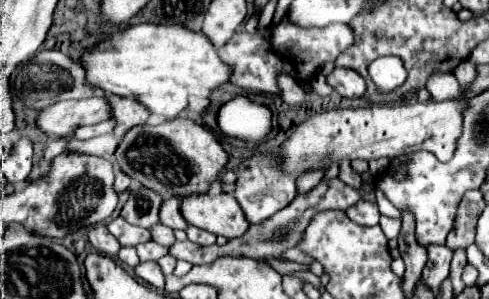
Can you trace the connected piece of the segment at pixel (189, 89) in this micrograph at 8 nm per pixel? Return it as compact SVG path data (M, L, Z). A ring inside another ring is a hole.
M140 23L116 31L104 43L84 53L82 65L90 85L114 95L132 97L148 107L150 113L168 119L180 117L192 95L210 97L232 75L232 67L218 57L216 47L200 31L172 24Z

